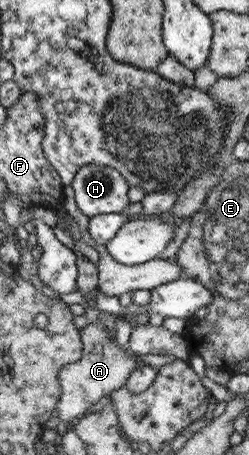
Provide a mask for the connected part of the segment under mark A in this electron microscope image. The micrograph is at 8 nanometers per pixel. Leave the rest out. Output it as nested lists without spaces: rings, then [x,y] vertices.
[[[95,320],[94,324],[87,325],[80,329],[82,352],[81,357],[72,364],[63,366],[58,371],[59,395],[54,405],[53,417],[59,421],[60,428],[65,426],[72,419],[80,418],[87,413],[92,405],[102,397],[110,396],[112,392],[123,387],[136,367],[142,367],[142,361],[135,361],[134,353],[126,353],[113,345],[106,338],[102,325]]]

